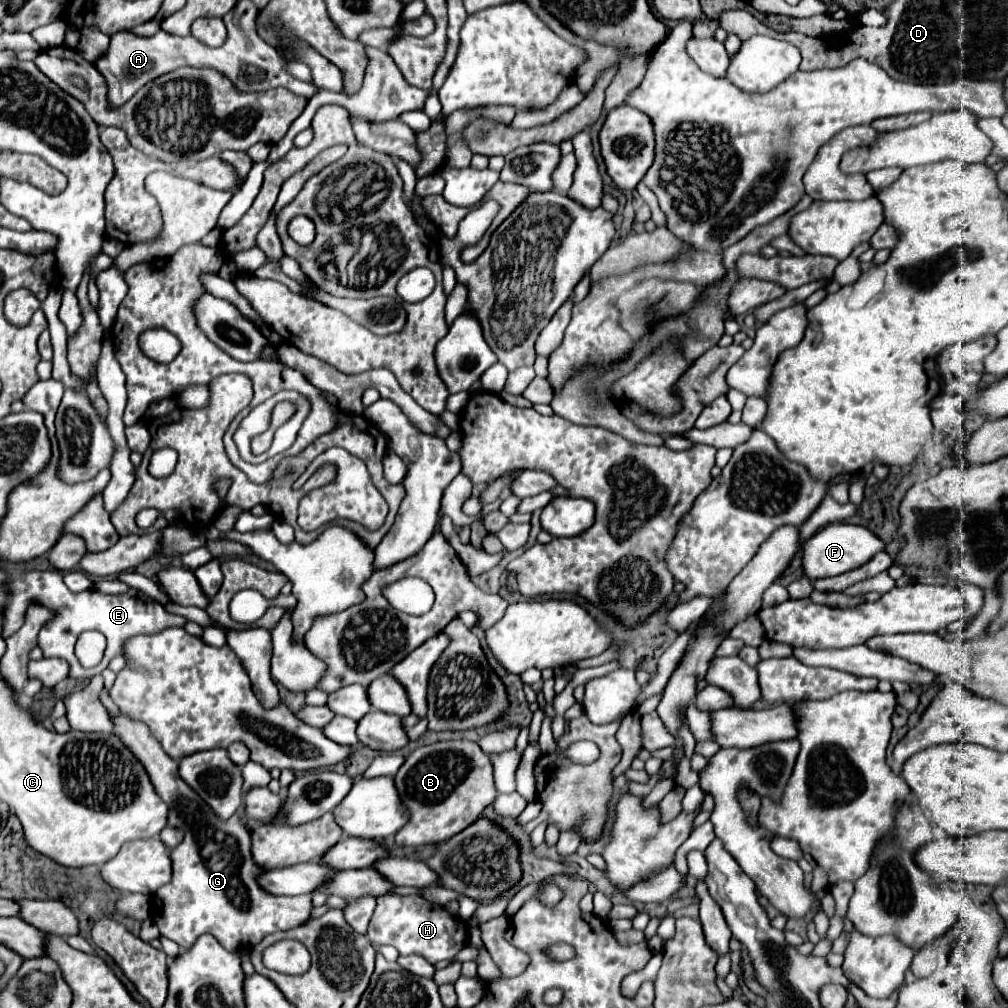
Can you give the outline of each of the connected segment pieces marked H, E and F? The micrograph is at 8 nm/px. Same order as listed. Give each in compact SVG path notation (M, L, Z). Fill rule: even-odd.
M382 895L376 901L378 905L368 927L368 939L374 945L392 945L400 955L420 955L436 965L438 961L452 959L468 941L466 923L458 923L456 919L450 921L442 907L434 907L420 895Z
M30 571L30 573L24 573L22 577L12 577L6 581L6 591L10 595L8 597L10 601L2 611L2 615L4 615L2 637L8 639L16 633L16 629L22 627L24 615L26 615L26 609L30 607L30 603L56 609L58 615L50 623L46 623L46 627L40 631L38 647L42 649L44 657L66 659L70 663L70 677L74 677L74 679L86 679L86 677L94 677L94 675L102 673L114 655L122 655L124 639L128 639L132 635L140 635L140 633L158 633L166 627L186 623L184 617L166 613L164 607L156 599L152 599L136 589L130 589L128 593L122 593L122 595L106 595L98 589L86 589L82 593L72 593L64 585L60 571ZM88 629L96 629L96 631L104 633L108 639L104 659L100 661L100 665L96 665L92 669L84 669L74 655L74 645L76 645L78 635Z
M832 523L816 531L808 541L804 541L802 571L808 579L834 577L860 567L864 561L876 555L876 551L882 551L882 549L884 549L884 543L880 543L880 539L876 539L876 535L872 535L872 531L868 531L866 527L850 525L850 523Z

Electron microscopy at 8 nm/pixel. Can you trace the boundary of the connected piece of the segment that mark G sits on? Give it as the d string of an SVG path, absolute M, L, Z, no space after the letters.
M120 713L114 717L114 731L128 747L132 747L132 751L136 751L156 793L168 803L168 825L190 829L190 839L184 839L170 853L174 865L170 885L160 887L152 897L152 919L164 937L176 941L182 949L188 949L202 933L212 933L228 951L240 951L246 945L260 943L270 933L288 931L312 919L312 895L274 897L260 891L256 875L262 869L252 863L250 829L242 823L242 817L232 815L228 821L220 819L196 791L182 781L178 763L162 751L142 723L130 723L130 719Z

